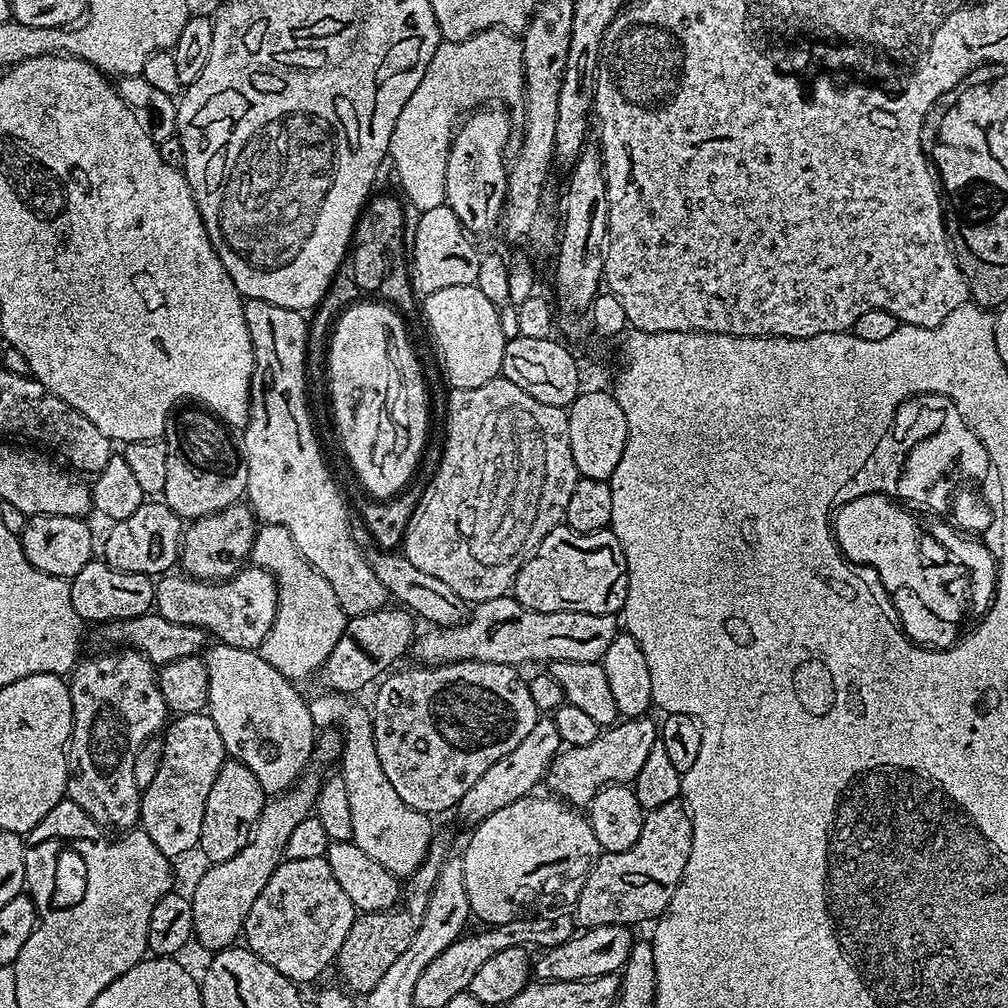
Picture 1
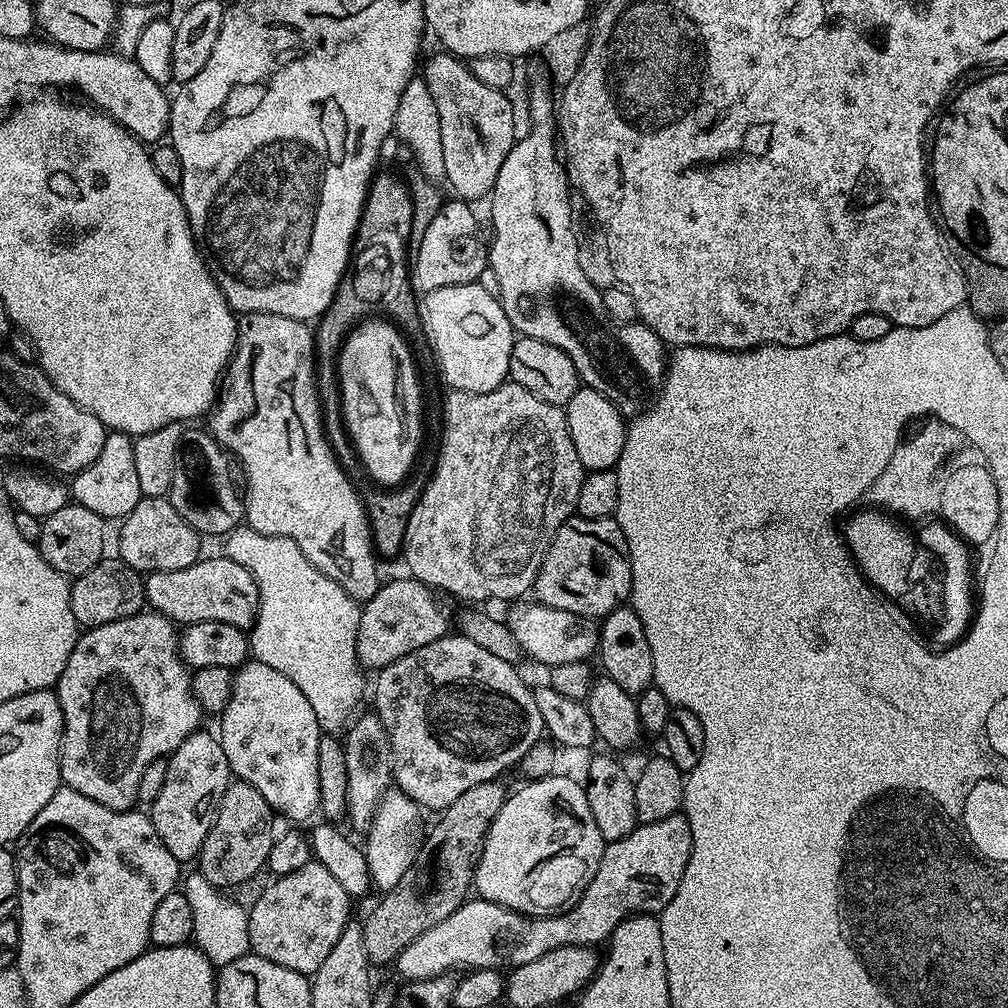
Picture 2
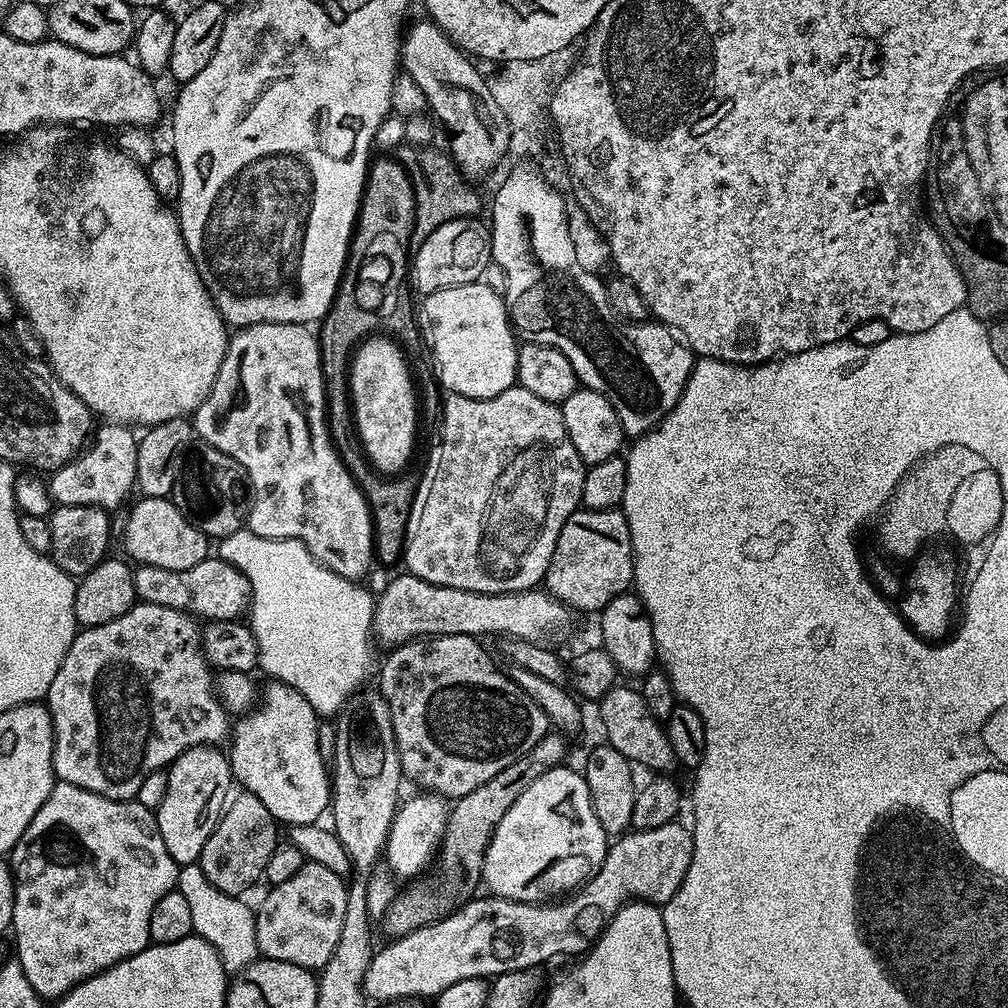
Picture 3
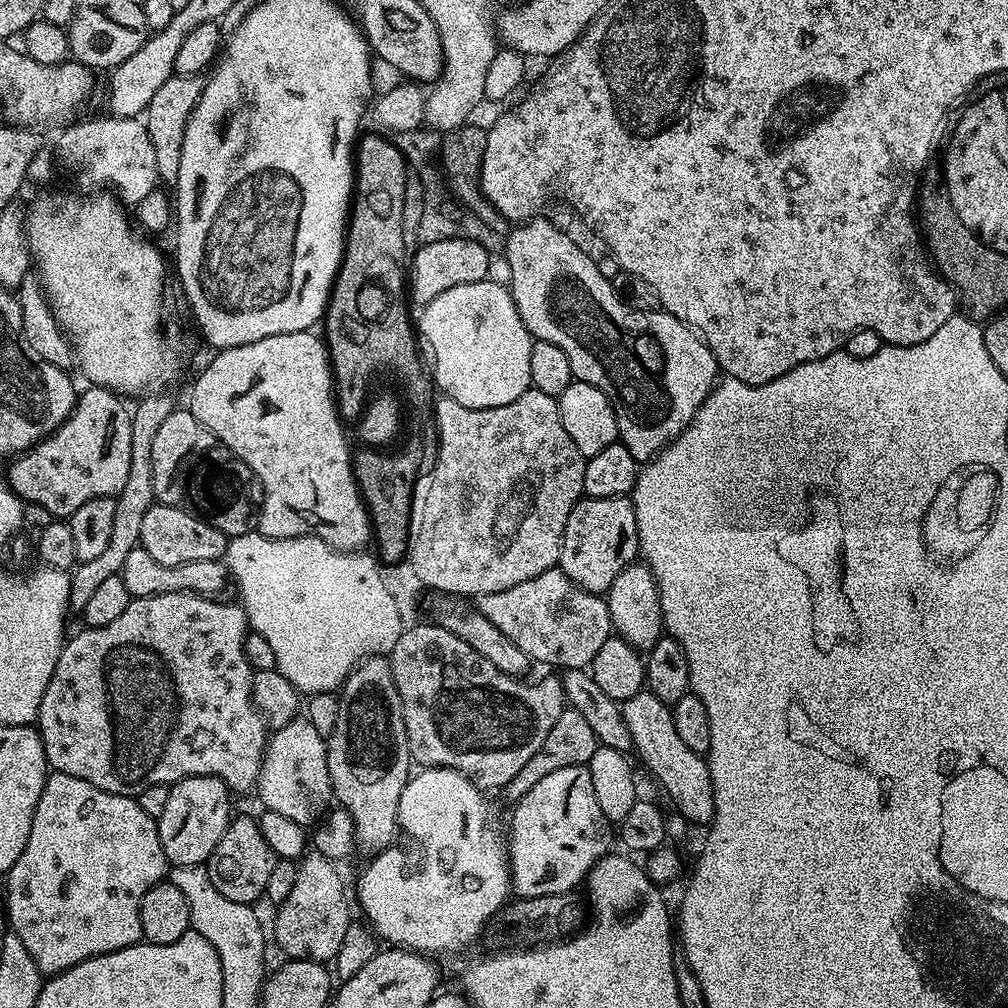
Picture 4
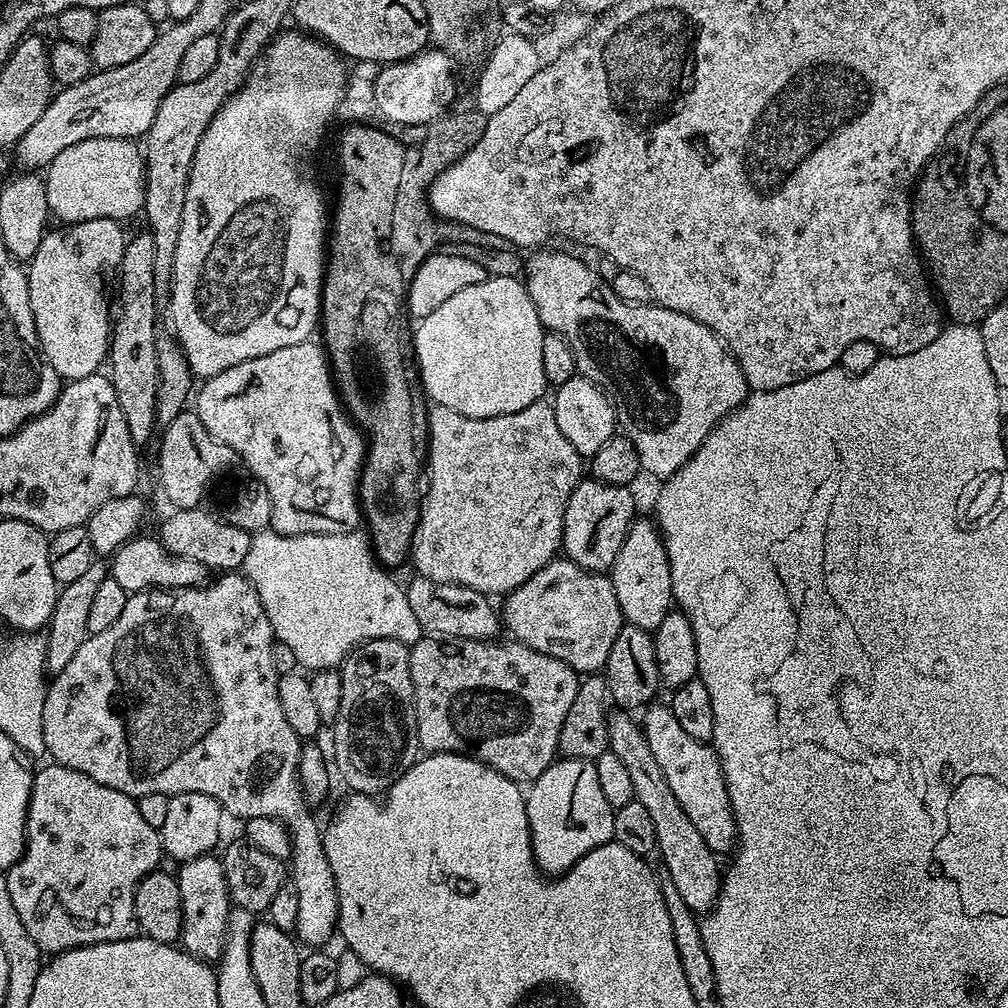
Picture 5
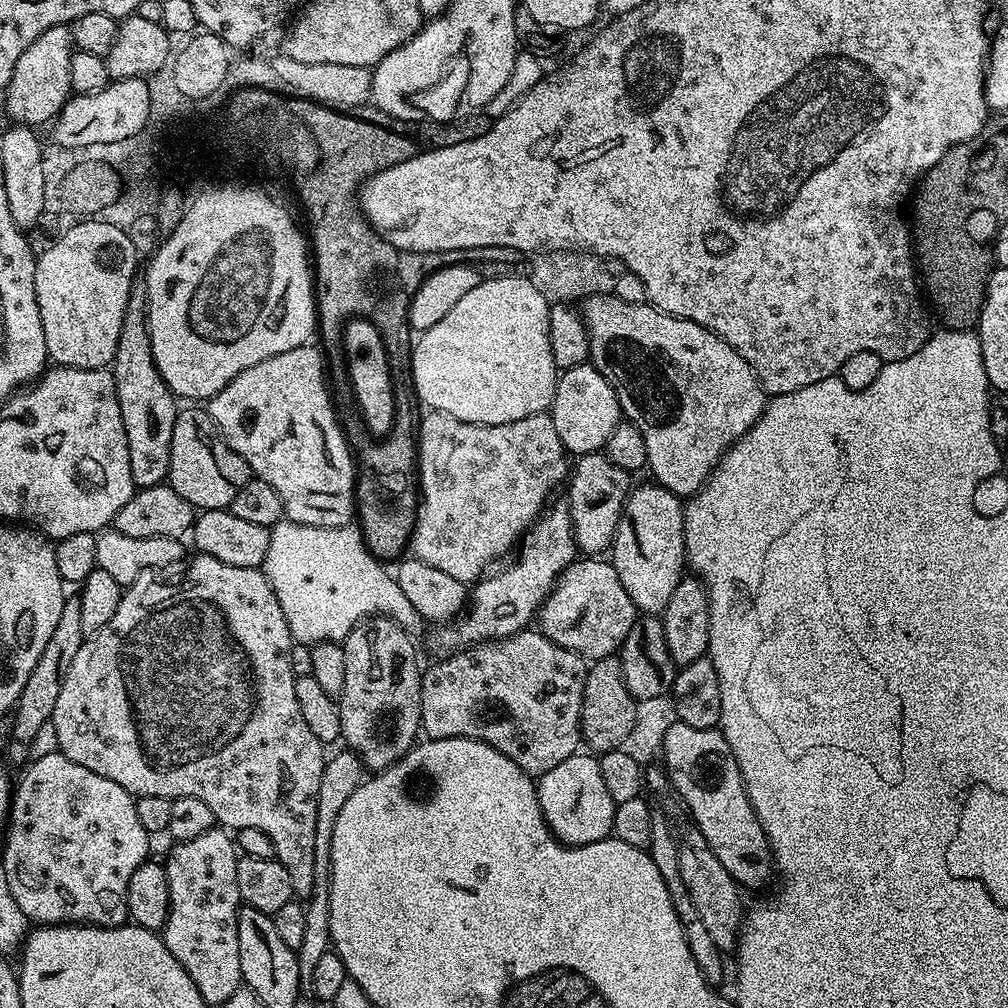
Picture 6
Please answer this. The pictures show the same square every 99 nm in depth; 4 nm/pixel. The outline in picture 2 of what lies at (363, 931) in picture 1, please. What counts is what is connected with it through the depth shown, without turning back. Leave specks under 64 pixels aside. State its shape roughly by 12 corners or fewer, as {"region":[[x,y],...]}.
{"region":[[470,786],[362,920],[364,953],[391,965],[450,918],[474,884],[508,799]]}

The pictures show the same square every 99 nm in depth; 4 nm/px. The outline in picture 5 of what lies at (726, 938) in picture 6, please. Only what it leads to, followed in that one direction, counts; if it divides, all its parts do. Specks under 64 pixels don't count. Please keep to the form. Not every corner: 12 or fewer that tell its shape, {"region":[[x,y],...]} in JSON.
{"region":[[608,712],[608,751],[654,821],[678,895],[711,912],[722,864],[658,767],[639,723]]}

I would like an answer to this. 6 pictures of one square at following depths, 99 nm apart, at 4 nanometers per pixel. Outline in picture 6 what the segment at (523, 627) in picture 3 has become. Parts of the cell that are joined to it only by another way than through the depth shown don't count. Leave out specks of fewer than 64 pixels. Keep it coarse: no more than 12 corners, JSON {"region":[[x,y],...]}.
{"region":[[577,558],[538,630],[591,662],[624,645],[637,615],[618,570]]}

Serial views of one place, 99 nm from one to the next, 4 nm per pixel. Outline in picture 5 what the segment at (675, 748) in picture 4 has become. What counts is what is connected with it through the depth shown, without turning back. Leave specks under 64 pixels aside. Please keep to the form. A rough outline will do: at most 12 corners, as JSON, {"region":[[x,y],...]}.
{"region":[[671,707],[643,713],[646,742],[674,798],[717,854],[736,819],[711,743]]}

